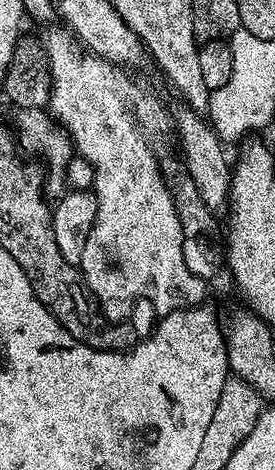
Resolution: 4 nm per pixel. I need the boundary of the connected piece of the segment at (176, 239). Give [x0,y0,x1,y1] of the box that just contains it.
[44,29,208,324]

